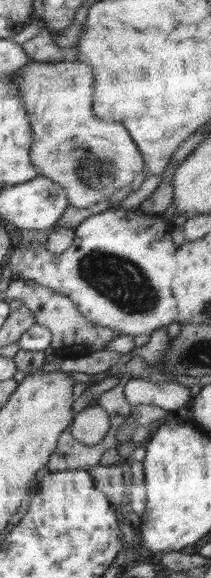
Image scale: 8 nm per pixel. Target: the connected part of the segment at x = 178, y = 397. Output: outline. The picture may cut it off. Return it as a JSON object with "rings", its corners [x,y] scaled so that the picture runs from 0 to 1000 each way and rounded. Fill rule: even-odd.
{"rings":[[[611,656],[583,678],[630,702],[725,701],[829,715],[844,706],[886,704],[891,696],[915,692],[900,673],[829,661],[725,664],[697,657]]]}

